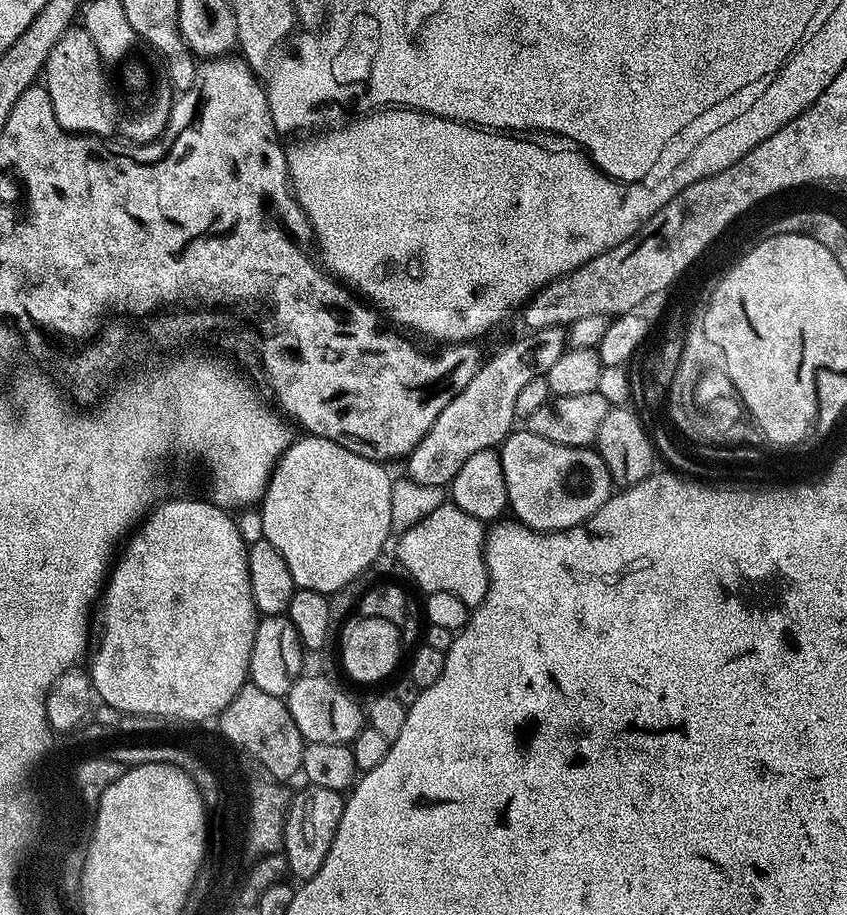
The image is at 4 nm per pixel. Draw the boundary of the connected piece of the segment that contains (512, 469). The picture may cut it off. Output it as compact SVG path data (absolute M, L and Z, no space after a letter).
M513 430L508 433L498 451L502 462L502 474L506 474L511 515L519 523L525 524L528 528L535 528L537 532L561 532L578 526L586 518L593 516L614 491L610 470L606 470L606 462L602 462L599 452L591 447L562 446L546 438L538 438L538 434L527 430Z

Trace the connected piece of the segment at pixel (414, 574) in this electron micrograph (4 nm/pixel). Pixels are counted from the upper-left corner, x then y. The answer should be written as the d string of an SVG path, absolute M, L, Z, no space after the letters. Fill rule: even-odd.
M445 502L413 528L399 535L396 556L408 571L409 578L421 588L421 593L455 594L471 610L480 605L488 589L488 573L482 553L485 535L481 521L458 510L456 504Z

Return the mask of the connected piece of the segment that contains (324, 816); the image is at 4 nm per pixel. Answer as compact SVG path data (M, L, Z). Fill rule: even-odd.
M304 786L300 793L298 791L291 797L291 804L288 807L288 816L285 818L284 846L282 854L288 863L288 871L294 877L297 876L297 881L303 882L314 878L314 874L318 874L318 870L322 870L322 862L326 862L326 854L330 854L330 842L334 842L334 834L338 830L338 822L342 822L342 810L344 809L345 797L340 792L332 790L322 790L321 788Z

